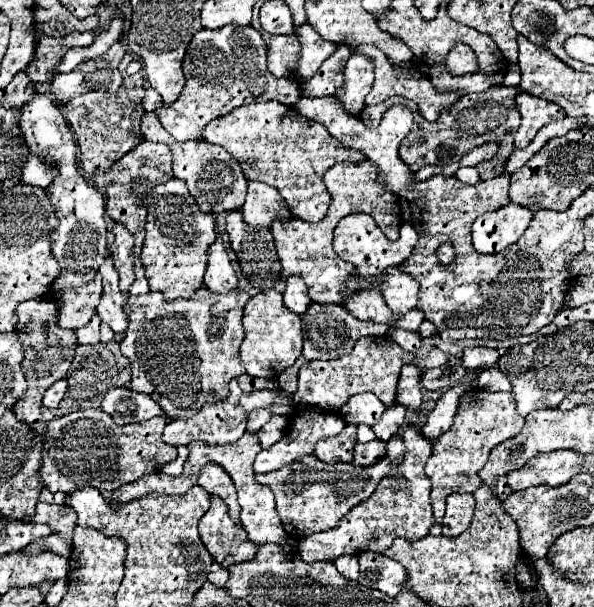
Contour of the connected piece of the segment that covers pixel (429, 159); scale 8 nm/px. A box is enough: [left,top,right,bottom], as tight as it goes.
[399,87,521,177]

